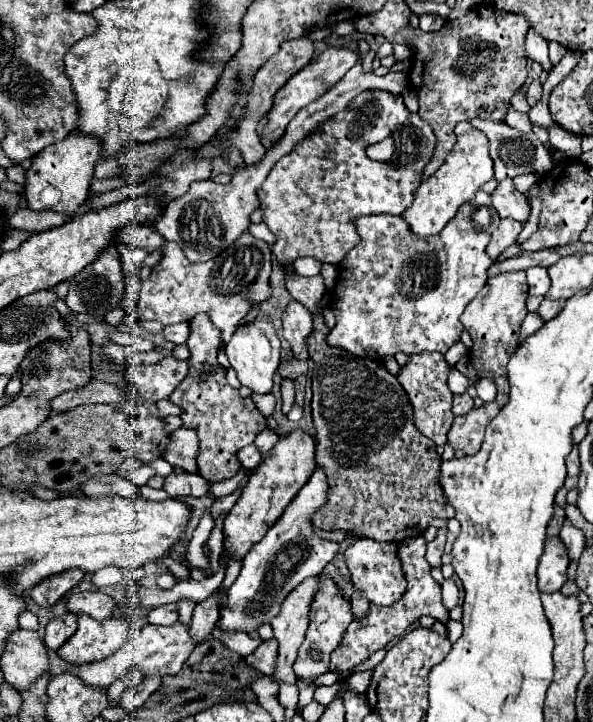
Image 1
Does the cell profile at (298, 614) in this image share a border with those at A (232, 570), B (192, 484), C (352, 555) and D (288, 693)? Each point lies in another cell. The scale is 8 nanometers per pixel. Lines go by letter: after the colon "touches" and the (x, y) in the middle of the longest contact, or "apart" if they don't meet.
A: apart
B: apart
C: apart
D: touches (287, 683)

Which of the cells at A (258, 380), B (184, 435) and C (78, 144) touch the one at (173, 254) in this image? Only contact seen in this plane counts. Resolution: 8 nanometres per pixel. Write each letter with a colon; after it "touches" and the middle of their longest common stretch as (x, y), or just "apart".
A: touches (232, 334)
B: apart
C: apart

